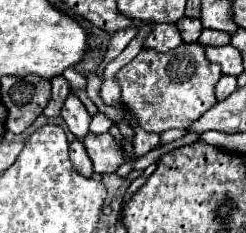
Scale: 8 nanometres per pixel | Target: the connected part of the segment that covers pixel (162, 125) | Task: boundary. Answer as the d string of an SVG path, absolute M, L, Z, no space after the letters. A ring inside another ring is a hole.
M183 44L165 54L143 48L127 66L117 72L123 108L135 116L145 132L165 132L169 128L189 128L201 114L215 106L215 86L221 68L205 58L203 46Z

